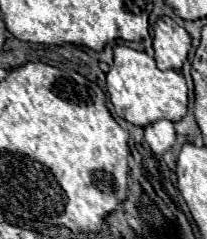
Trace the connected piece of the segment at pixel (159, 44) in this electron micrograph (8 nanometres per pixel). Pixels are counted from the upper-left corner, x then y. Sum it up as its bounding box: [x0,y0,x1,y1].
[153,16,191,70]

